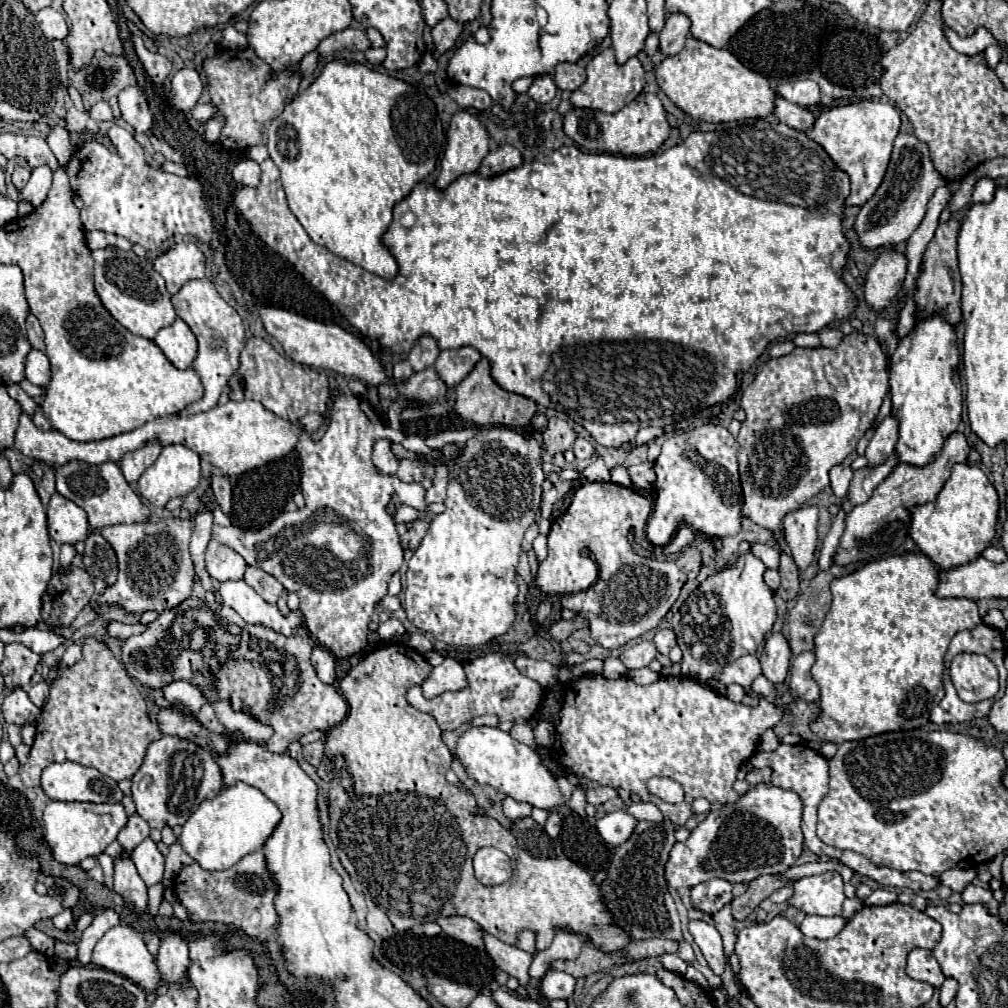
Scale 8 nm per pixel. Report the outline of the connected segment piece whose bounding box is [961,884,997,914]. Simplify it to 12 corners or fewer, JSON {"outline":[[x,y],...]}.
{"outline":[[967,884],[961,892],[965,904],[981,902],[991,914],[997,912],[997,900],[991,890]]}

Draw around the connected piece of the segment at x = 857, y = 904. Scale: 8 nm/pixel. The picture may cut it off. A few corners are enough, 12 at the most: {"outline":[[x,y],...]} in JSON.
{"outline":[[859,898],[845,900],[843,918],[849,920],[863,908]]}

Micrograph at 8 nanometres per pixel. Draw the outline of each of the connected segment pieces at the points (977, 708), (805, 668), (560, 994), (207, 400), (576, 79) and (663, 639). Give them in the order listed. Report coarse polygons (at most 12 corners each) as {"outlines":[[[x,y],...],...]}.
{"outlines":[[[947,670],[943,674],[945,698],[933,707],[934,724],[967,722],[985,714],[995,702],[967,704],[957,696]],[[813,650],[801,652],[789,682],[793,696],[817,702],[821,690],[811,678]],[[549,970],[541,978],[547,998],[569,1000],[575,978]],[[209,280],[187,282],[173,308],[193,330],[211,410],[239,370],[245,328]],[[569,62],[555,68],[553,80],[561,90],[577,90],[585,68]],[[657,630],[653,642],[661,654],[675,646],[673,630]]]}

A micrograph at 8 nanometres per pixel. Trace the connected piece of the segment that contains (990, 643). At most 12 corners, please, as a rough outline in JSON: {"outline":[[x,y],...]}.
{"outline":[[979,624],[957,632],[945,654],[945,668],[955,654],[991,656],[1001,676],[1007,644],[1003,632]]}

